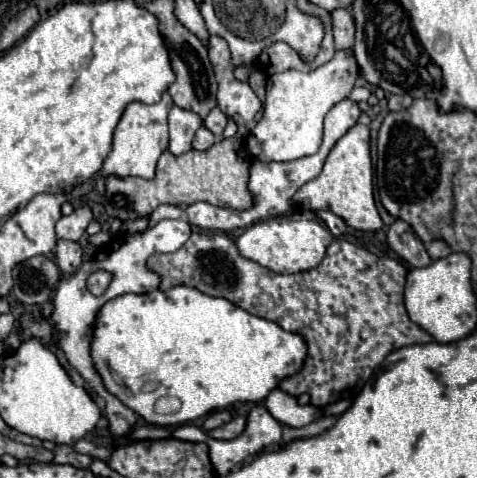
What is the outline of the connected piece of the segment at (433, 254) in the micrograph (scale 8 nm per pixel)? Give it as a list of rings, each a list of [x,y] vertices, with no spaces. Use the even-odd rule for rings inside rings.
[[[433,241],[433,243],[427,245],[427,253],[435,261],[435,259],[441,259],[441,257],[447,257],[451,253],[451,249],[443,241]]]

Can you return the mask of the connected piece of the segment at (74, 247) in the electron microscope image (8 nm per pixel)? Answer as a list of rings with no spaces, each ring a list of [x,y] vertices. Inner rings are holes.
[[[65,239],[57,241],[55,257],[57,257],[57,265],[59,265],[61,271],[73,273],[81,265],[81,255],[83,255],[83,251],[81,251],[79,243],[65,241]]]

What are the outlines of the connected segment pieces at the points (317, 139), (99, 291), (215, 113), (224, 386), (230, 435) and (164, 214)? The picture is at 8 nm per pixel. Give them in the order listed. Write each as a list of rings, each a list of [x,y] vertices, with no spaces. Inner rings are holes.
[[[351,49],[337,51],[329,63],[309,73],[289,69],[283,73],[269,75],[263,117],[245,137],[245,149],[249,151],[249,155],[259,159],[261,163],[271,163],[293,161],[317,153],[317,149],[321,147],[323,119],[327,111],[349,97],[357,77],[359,67]]]
[[[97,271],[87,279],[87,289],[93,295],[103,295],[111,283],[111,275],[107,271]]]
[[[215,107],[215,109],[209,111],[209,115],[205,117],[203,125],[205,125],[213,135],[221,137],[221,133],[223,133],[223,129],[225,129],[225,125],[227,125],[227,117],[221,113],[219,107]]]
[[[173,287],[169,289],[167,293],[165,291],[151,291],[151,293],[145,293],[145,295],[121,295],[117,299],[111,299],[109,303],[103,305],[103,309],[99,311],[97,315],[97,325],[95,325],[95,331],[93,331],[93,343],[91,343],[91,355],[93,355],[93,361],[95,361],[95,367],[99,371],[99,375],[103,377],[103,383],[105,387],[115,395],[119,397],[127,407],[131,407],[135,413],[139,413],[147,423],[153,423],[153,425],[161,425],[161,427],[175,427],[175,425],[183,425],[183,423],[189,423],[189,421],[195,421],[197,417],[201,415],[207,415],[209,411],[215,411],[215,409],[223,409],[227,405],[233,405],[237,401],[241,403],[259,403],[263,401],[275,387],[281,379],[285,379],[285,375],[293,375],[293,371],[301,371],[301,363],[305,363],[305,355],[307,355],[307,347],[305,347],[305,339],[301,339],[301,335],[297,333],[291,333],[291,331],[285,331],[281,329],[277,323],[273,321],[267,321],[267,319],[261,319],[261,317],[255,317],[251,313],[247,313],[245,309],[241,307],[235,307],[233,303],[229,303],[227,299],[219,299],[219,297],[209,297],[209,295],[203,295],[201,291],[193,289],[193,287]],[[163,395],[171,395],[171,397],[177,397],[181,399],[181,409],[179,413],[173,413],[173,415],[157,415],[153,411],[153,405],[159,397]]]
[[[235,417],[229,423],[209,431],[209,435],[215,439],[235,439],[237,435],[243,433],[243,429],[245,429],[245,417]]]
[[[159,205],[153,213],[151,213],[151,225],[163,221],[163,219],[181,219],[183,217],[183,209],[179,205]]]

